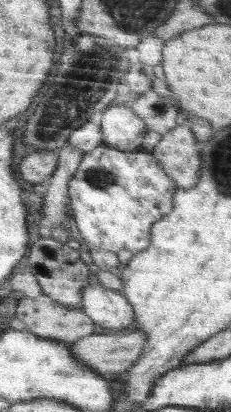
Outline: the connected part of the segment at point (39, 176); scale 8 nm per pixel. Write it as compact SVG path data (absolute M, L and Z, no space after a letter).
M59 150L37 151L27 155L19 168L24 180L32 185L42 184L58 171L61 162Z

